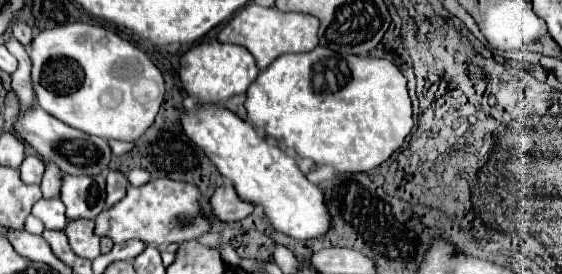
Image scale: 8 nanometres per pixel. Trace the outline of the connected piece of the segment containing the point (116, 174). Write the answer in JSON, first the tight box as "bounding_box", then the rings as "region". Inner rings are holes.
{"bounding_box":[106,170,130,208],"region":[[[110,170],[108,172],[108,178],[106,178],[106,194],[108,194],[106,196],[106,206],[108,208],[126,196],[128,184],[130,182],[128,182],[124,172],[120,172],[120,170]]]}

